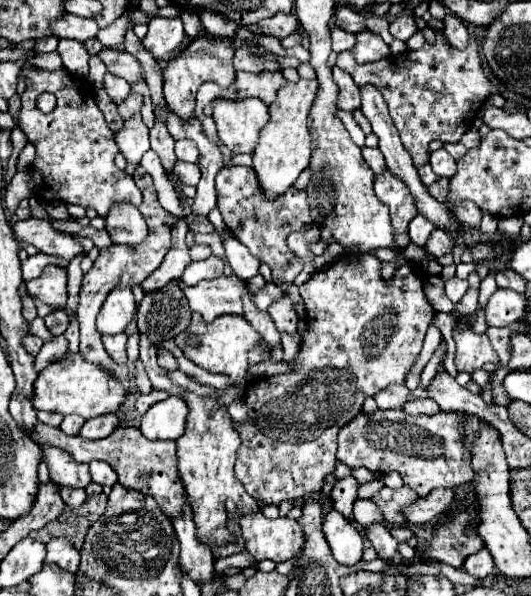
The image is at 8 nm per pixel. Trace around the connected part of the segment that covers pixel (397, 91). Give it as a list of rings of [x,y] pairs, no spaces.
[[[436,30],[436,42],[426,42],[420,50],[406,50],[404,54],[366,62],[362,66],[358,66],[354,56],[346,50],[338,54],[336,64],[346,70],[358,86],[374,84],[384,94],[402,144],[410,152],[414,166],[422,168],[430,160],[428,144],[432,140],[458,142],[462,134],[472,128],[484,100],[492,94],[500,94],[498,82],[486,76],[486,66],[478,50],[480,42],[474,34],[470,34],[470,42],[464,50],[456,50],[448,42],[444,30]]]

